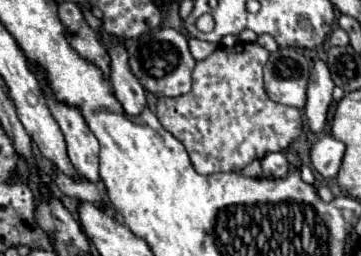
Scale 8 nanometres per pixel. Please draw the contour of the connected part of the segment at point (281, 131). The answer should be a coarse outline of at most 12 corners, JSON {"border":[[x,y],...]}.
{"border":[[217,47],[161,125],[197,173],[241,171],[301,135],[263,89],[269,51]]}

